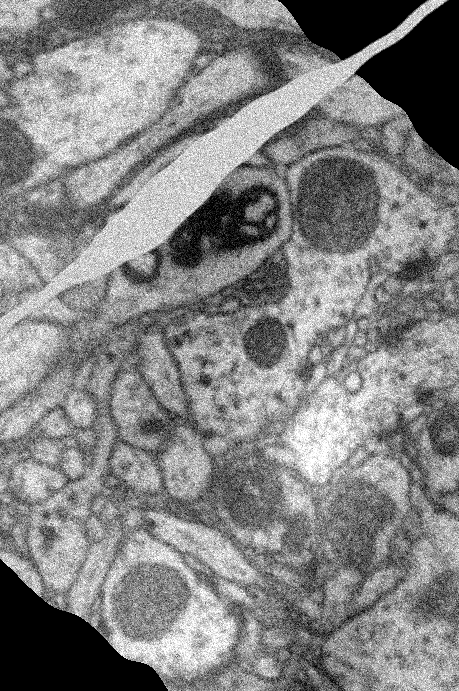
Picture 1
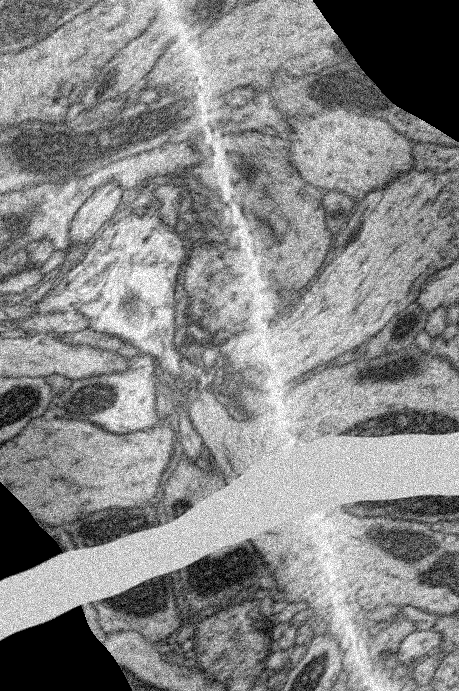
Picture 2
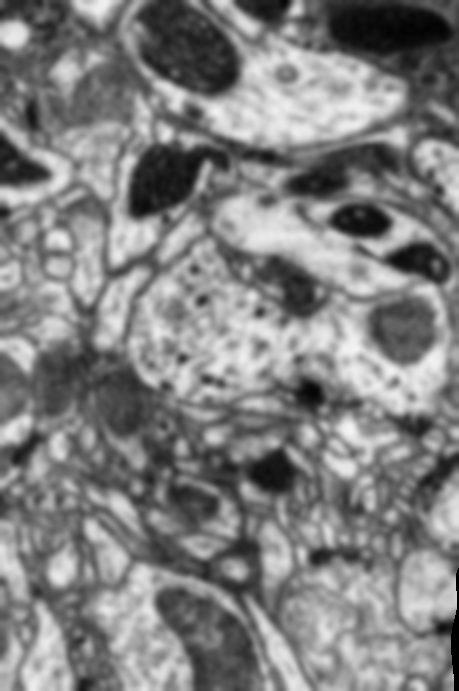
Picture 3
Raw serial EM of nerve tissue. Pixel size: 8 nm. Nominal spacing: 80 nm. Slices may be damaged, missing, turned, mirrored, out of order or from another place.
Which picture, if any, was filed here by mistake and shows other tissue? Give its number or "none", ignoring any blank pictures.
2

